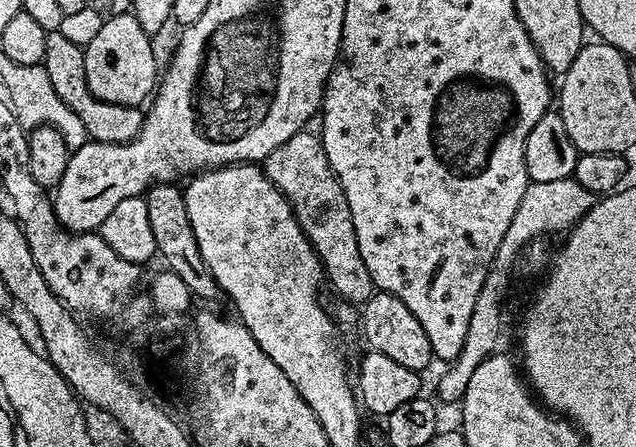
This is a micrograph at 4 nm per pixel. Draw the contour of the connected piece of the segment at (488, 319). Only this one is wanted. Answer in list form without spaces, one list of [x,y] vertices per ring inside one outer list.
[[[575,178],[563,181],[529,182],[523,189],[523,197],[519,201],[519,209],[515,209],[515,218],[511,221],[507,233],[503,233],[503,241],[499,241],[499,249],[493,258],[487,277],[481,286],[479,297],[475,301],[475,313],[471,313],[471,325],[467,327],[467,341],[459,357],[448,364],[449,367],[441,375],[437,383],[438,404],[460,404],[467,393],[467,381],[471,381],[475,369],[487,361],[487,357],[498,354],[501,343],[501,302],[509,291],[509,282],[513,279],[512,267],[524,256],[529,244],[544,240],[544,235],[553,235],[556,231],[568,232],[593,207],[595,197]]]

